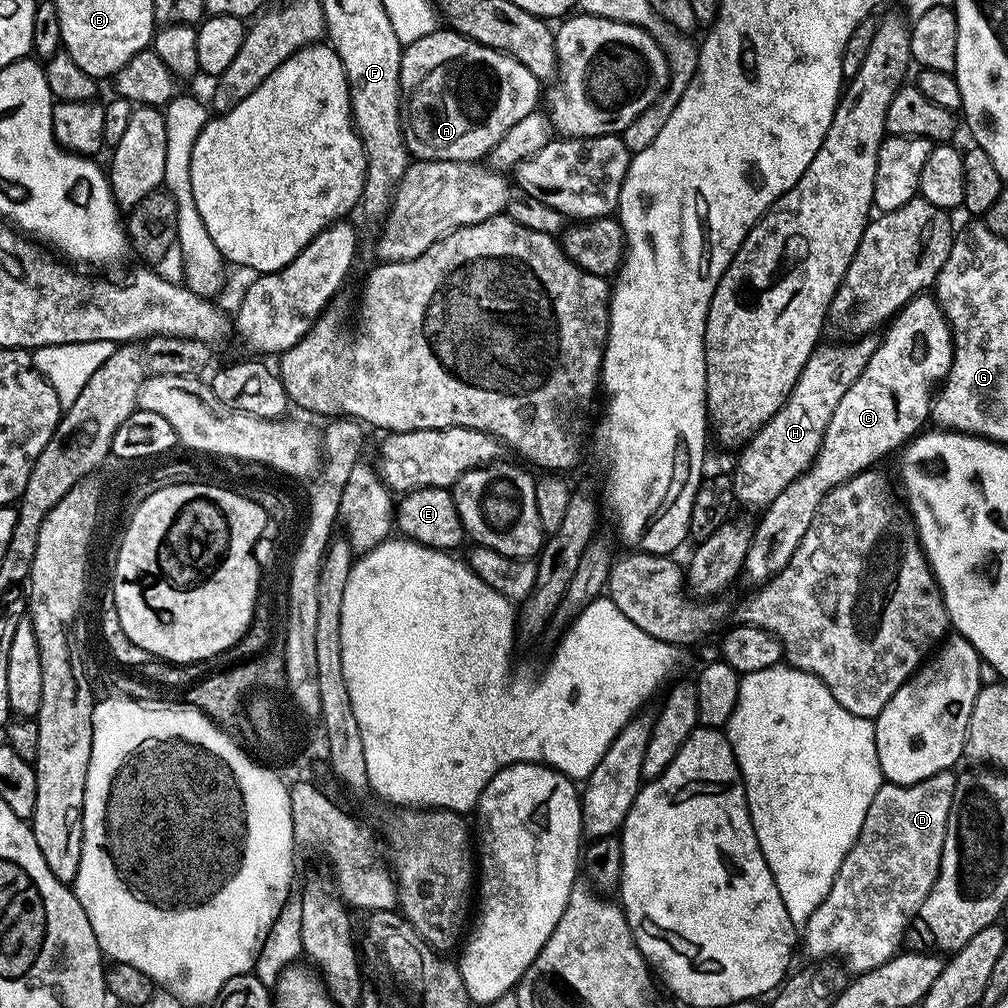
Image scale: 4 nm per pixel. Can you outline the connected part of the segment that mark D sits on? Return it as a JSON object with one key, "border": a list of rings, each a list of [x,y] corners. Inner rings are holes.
{"border":[[[949,770],[913,784],[881,783],[870,810],[866,810],[866,822],[862,822],[862,830],[830,886],[830,894],[822,898],[822,906],[803,925],[802,948],[812,955],[813,961],[835,958],[849,973],[859,974],[882,966],[882,962],[901,951],[900,943],[908,927],[919,917],[922,902],[926,902],[926,894],[930,894],[938,878],[956,777],[957,773]]]}

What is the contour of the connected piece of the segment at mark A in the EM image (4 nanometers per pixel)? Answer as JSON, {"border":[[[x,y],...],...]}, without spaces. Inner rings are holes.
{"border":[[[431,32],[426,38],[418,38],[418,42],[407,45],[403,53],[400,91],[406,109],[404,140],[408,144],[409,153],[417,160],[483,161],[492,148],[498,146],[502,134],[506,134],[514,122],[522,122],[526,114],[537,111],[539,104],[536,103],[539,100],[541,103],[541,81],[536,80],[534,74],[522,66],[522,62],[507,56],[505,52],[474,42],[461,32]]]}

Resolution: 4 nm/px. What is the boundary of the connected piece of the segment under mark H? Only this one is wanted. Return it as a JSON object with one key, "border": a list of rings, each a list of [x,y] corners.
{"border":[[[856,338],[851,342],[840,342],[844,344],[824,342],[813,350],[784,405],[743,445],[739,453],[736,472],[731,473],[732,491],[739,503],[741,500],[755,510],[767,508],[778,494],[782,494],[782,490],[786,490],[786,486],[790,486],[790,482],[798,479],[812,465],[826,434],[826,426],[830,426],[830,418],[834,418],[834,410],[838,402],[842,402],[842,394],[854,386],[858,374],[862,374],[872,356],[874,344],[870,341],[868,338]]]}

